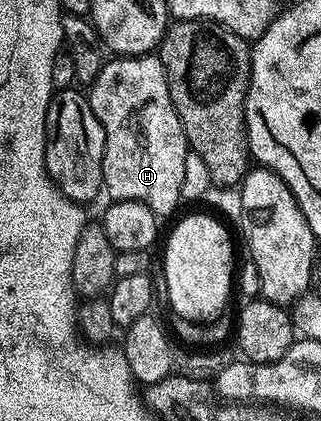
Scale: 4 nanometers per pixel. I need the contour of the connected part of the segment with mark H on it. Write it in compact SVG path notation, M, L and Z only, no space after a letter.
M119 55L111 60L108 60L104 64L103 69L97 75L97 79L89 86L89 100L93 107L93 115L97 115L101 127L105 131L105 155L103 156L103 183L105 193L108 193L108 198L111 201L140 201L141 203L145 203L154 211L156 217L166 219L178 205L181 205L181 182L185 179L185 155L189 152L189 146L187 136L183 130L183 123L178 117L173 101L170 99L169 83L167 81L165 67L157 55L140 55L137 57Z

